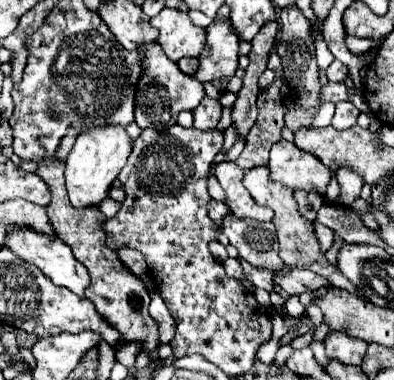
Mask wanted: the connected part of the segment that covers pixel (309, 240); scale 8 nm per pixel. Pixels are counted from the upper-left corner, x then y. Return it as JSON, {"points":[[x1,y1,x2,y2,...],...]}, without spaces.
{"points":[[257,166,257,168,251,168,249,172,245,172,243,176,243,184,245,188,249,190,249,194,253,196,253,200,261,206,267,206,271,208,275,214,273,214,273,224,275,224,275,230,277,230,277,240,279,240,279,256,281,260,287,264,287,266,299,266,299,268,309,268,311,264,321,264,323,270,315,270,317,274,325,276,333,286,337,288,345,288,349,292,355,292,353,284,335,268,327,262,325,254,319,252,319,242,317,242,317,236,313,232,313,224,307,222,299,212,297,212,297,204,295,204,295,198,293,198,293,192,289,188,285,188,285,184,281,182,273,182,269,178,269,168,267,166]]}

